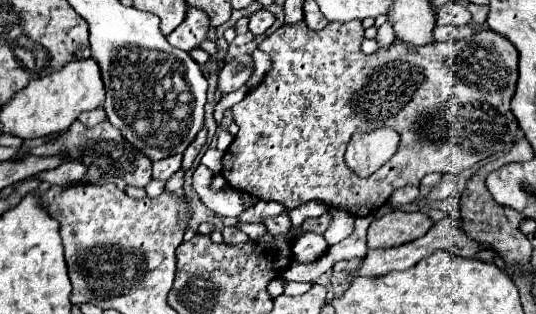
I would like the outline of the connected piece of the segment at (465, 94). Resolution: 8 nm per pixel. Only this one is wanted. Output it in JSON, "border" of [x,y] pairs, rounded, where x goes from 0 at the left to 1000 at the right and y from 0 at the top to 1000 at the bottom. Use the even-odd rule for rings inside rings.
{"border":[[[655,64],[655,70],[614,70],[606,83],[606,96],[576,96],[569,70],[558,70],[558,76],[543,76],[543,83],[524,83],[521,96],[513,96],[506,115],[498,115],[487,140],[483,140],[483,159],[498,166],[506,185],[509,185],[509,217],[506,229],[494,242],[494,255],[461,299],[461,312],[453,312],[446,331],[438,331],[431,344],[435,357],[435,382],[442,389],[446,401],[446,420],[438,433],[438,446],[431,452],[431,465],[424,471],[424,484],[416,490],[416,541],[412,541],[412,561],[442,605],[453,605],[453,611],[465,611],[465,618],[476,618],[479,631],[487,637],[509,637],[509,643],[521,643],[528,656],[535,656],[535,669],[547,669],[576,637],[599,637],[606,643],[610,656],[632,656],[636,669],[655,669],[659,688],[685,688],[692,675],[700,675],[703,662],[711,662],[726,624],[733,618],[733,605],[748,599],[748,592],[782,592],[782,573],[800,554],[800,548],[823,548],[823,554],[853,554],[860,541],[871,541],[879,535],[882,522],[897,516],[897,510],[909,510],[912,497],[920,490],[931,490],[938,484],[950,459],[961,452],[961,433],[965,433],[965,414],[968,414],[968,395],[953,357],[953,312],[961,299],[961,274],[965,274],[965,248],[968,248],[968,223],[965,223],[965,204],[968,204],[968,166],[965,153],[935,108],[924,108],[920,96],[894,96],[886,102],[879,121],[868,121],[868,127],[856,127],[856,134],[804,134],[797,146],[785,146],[785,153],[771,153],[771,146],[752,146],[748,134],[733,134],[726,153],[718,159],[703,159],[700,172],[692,178],[681,178],[674,166],[674,134],[677,134],[677,83],[674,83],[674,64]],[[864,338],[886,338],[886,344],[905,344],[901,357],[916,357],[916,363],[927,363],[927,369],[819,369],[819,350],[823,344],[864,344]],[[707,401],[726,401],[733,408],[744,433],[748,433],[748,452],[744,452],[744,471],[741,484],[733,490],[733,503],[726,516],[718,516],[707,548],[685,561],[685,567],[674,567],[666,561],[662,548],[651,541],[651,529],[644,522],[640,510],[640,484],[644,484],[644,465],[655,439],[659,420],[688,420],[688,414],[700,414]]]}

